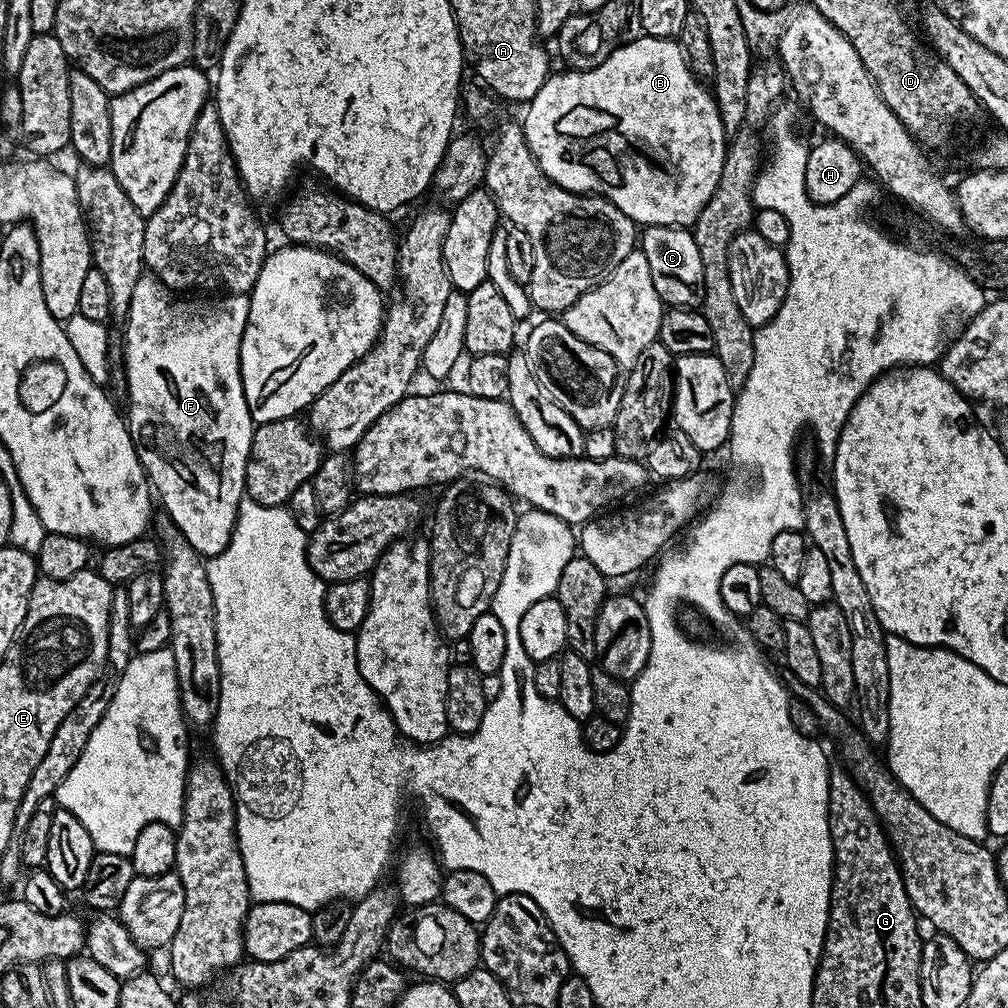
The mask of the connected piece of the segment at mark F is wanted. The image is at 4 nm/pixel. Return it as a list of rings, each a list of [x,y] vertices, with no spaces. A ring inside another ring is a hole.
[[[145,274],[134,286],[130,298],[130,310],[124,324],[124,336],[122,335],[122,347],[124,359],[122,367],[124,370],[123,383],[128,384],[128,412],[126,411],[126,423],[128,432],[136,444],[136,453],[144,467],[151,487],[155,495],[164,503],[163,511],[182,530],[186,542],[194,551],[205,558],[217,556],[232,537],[232,531],[236,525],[236,515],[240,509],[241,500],[245,499],[244,475],[246,474],[246,462],[250,454],[250,442],[252,441],[252,430],[254,421],[250,410],[246,406],[246,394],[240,377],[240,343],[244,337],[244,331],[248,325],[250,314],[250,302],[244,294],[224,294],[219,298],[176,298],[180,300],[168,300],[170,289],[155,275]]]

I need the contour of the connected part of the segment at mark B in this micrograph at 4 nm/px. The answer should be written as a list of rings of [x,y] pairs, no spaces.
[[[641,34],[639,38],[630,41],[629,44],[621,44],[619,48],[615,48],[596,68],[564,70],[561,76],[549,75],[542,90],[538,90],[538,94],[527,105],[528,113],[525,114],[524,120],[522,119],[524,137],[540,169],[559,188],[565,188],[571,192],[602,196],[614,206],[618,206],[618,210],[622,210],[622,214],[629,216],[633,224],[637,226],[651,226],[653,224],[661,224],[671,228],[692,226],[695,225],[698,214],[702,214],[706,202],[710,202],[714,190],[718,190],[726,151],[726,133],[722,126],[722,118],[718,114],[716,99],[705,85],[703,88],[700,84],[703,83],[692,73],[692,68],[688,65],[687,58],[684,57],[684,51],[680,49],[679,43],[675,39],[659,40],[653,36]]]

